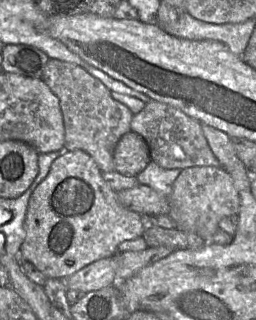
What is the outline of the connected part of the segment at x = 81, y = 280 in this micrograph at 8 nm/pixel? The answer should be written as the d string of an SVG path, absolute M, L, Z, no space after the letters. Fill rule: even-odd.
M116 258L99 259L64 280L68 290L75 289L85 293L117 285Z

